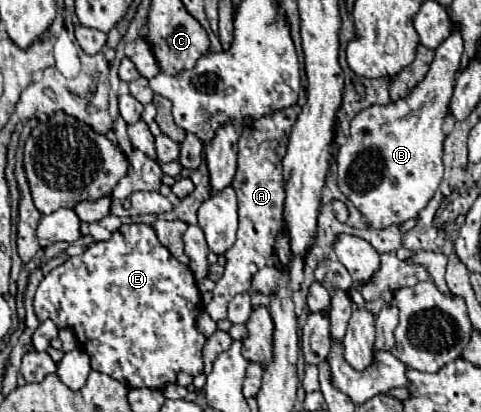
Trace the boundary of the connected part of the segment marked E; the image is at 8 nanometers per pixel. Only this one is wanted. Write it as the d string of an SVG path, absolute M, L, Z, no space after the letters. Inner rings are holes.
M121 225L111 239L89 245L83 255L69 257L41 279L33 305L39 321L51 319L59 329L71 329L79 347L89 353L91 367L121 381L127 389L163 389L167 383L177 381L177 373L181 371L193 377L203 373L203 345L207 337L199 333L195 325L201 313L201 293L191 269L179 263L169 249L157 241L157 233L153 233L151 225Z

